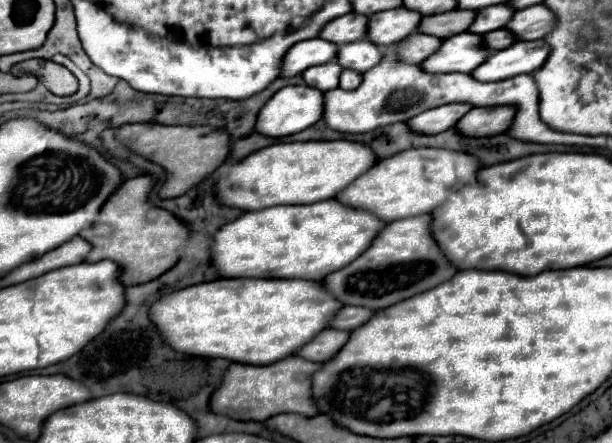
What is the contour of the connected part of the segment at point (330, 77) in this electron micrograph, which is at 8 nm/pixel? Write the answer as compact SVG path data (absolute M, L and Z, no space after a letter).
M326 62L326 64L312 66L312 68L304 70L302 78L310 88L316 88L320 92L328 92L332 88L338 88L340 72L342 72L342 68L336 62Z

